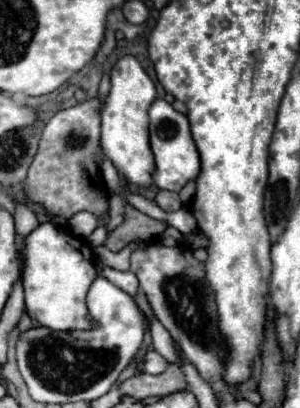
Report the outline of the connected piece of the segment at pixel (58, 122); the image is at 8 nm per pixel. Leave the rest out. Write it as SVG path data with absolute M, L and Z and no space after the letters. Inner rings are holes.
M91 99L87 103L61 109L43 129L41 141L39 141L39 151L29 167L27 179L25 179L25 189L27 195L33 203L45 205L53 215L57 217L71 217L77 211L91 211L93 215L101 215L109 209L109 193L107 187L101 179L99 173L99 161L103 159L101 145L99 145L99 99Z

